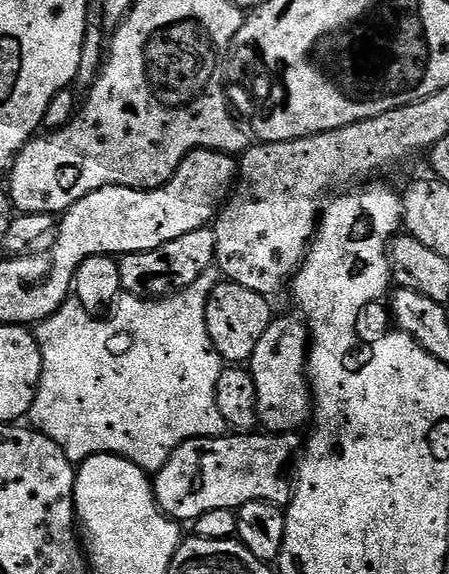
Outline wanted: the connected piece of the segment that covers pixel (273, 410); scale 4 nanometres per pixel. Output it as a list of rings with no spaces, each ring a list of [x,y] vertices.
[[[278,316],[263,331],[263,339],[259,339],[259,344],[255,346],[255,355],[247,363],[247,368],[255,379],[255,391],[257,392],[257,419],[260,428],[269,435],[289,435],[300,427],[301,423],[308,420],[309,402],[311,390],[308,385],[307,366],[309,364],[309,338],[311,330],[304,320],[298,316],[281,317]]]

